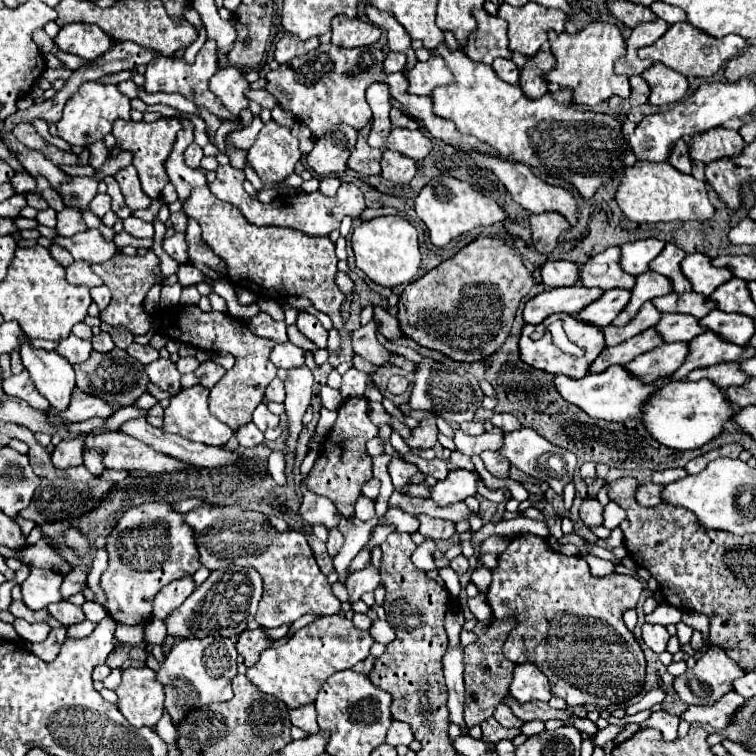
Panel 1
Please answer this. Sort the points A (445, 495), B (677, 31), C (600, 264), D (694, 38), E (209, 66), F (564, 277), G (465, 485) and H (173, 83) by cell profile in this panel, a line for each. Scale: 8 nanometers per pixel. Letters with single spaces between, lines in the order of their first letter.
A G
B D
C
E H
F

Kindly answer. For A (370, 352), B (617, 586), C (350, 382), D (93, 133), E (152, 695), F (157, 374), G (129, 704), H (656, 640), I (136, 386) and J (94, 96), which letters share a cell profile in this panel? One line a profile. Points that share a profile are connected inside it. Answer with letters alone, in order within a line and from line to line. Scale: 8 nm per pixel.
A
B
C
D J
E G
F
H
I

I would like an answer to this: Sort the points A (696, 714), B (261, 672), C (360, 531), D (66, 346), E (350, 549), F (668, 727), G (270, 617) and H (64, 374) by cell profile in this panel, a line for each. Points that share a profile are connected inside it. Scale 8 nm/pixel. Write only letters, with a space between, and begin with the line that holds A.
A
B
C E
D
F
G
H

